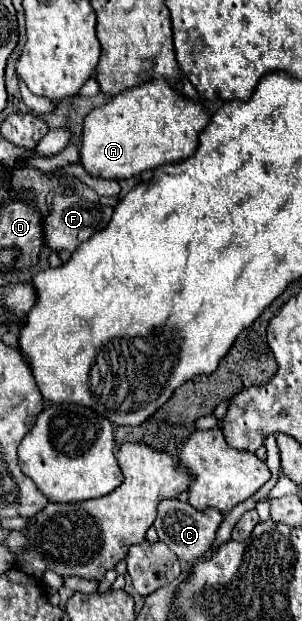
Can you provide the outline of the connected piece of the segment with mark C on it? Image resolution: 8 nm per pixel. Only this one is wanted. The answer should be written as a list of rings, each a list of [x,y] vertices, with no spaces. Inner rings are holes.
[[[169,498],[163,500],[157,508],[157,520],[155,520],[155,530],[159,534],[159,540],[165,542],[169,546],[171,552],[177,554],[179,560],[185,562],[193,562],[199,556],[205,556],[207,550],[211,550],[213,542],[215,542],[215,534],[219,530],[223,522],[223,514],[215,508],[207,508],[207,510],[195,510],[191,504]]]

